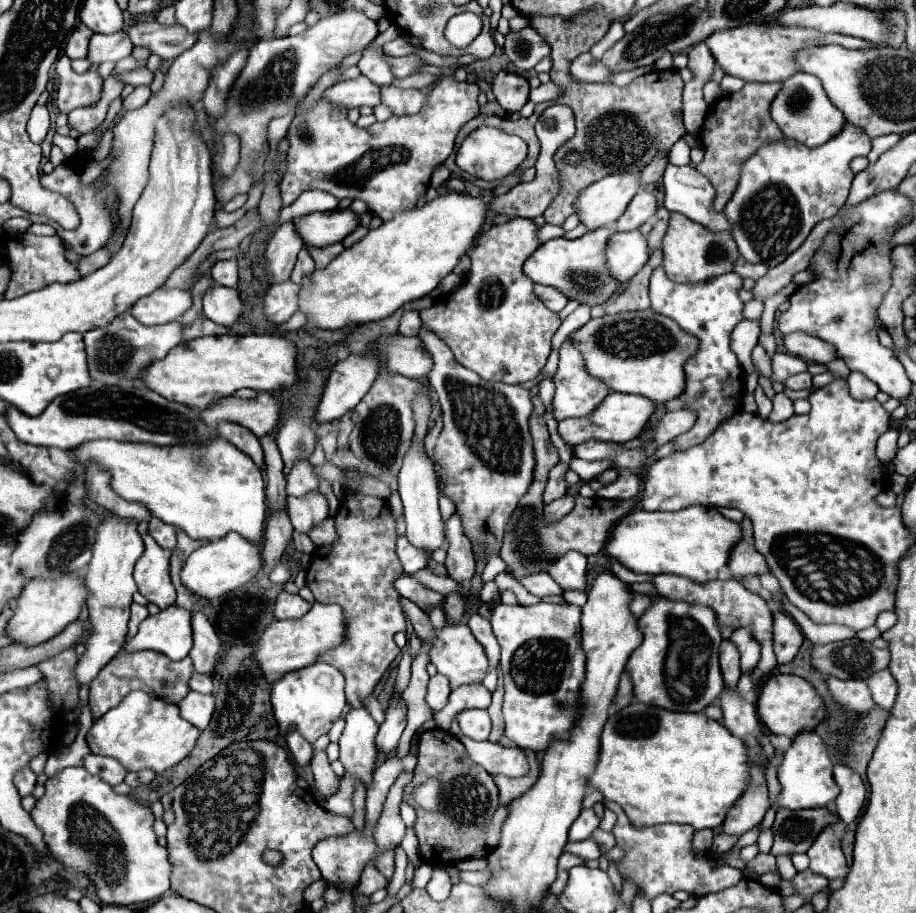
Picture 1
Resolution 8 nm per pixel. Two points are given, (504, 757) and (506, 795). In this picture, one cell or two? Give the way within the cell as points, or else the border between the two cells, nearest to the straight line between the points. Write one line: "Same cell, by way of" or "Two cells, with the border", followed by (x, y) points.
Two cells, with the border (493, 775), (502, 775), (513, 779), (520, 779), (522, 776), (527, 776), (529, 772), (529, 762), (526, 753), (523, 751), (523, 749)

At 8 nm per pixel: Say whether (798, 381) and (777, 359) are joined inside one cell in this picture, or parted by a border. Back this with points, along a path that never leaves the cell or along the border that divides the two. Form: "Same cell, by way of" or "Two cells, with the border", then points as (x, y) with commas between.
Two cells, with the border (784, 383), (790, 376), (793, 376), (794, 374), (804, 373), (807, 371)

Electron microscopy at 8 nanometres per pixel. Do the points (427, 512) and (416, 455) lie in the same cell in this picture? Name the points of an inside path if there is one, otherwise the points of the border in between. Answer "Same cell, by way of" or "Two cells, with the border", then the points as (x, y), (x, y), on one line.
Same cell, by way of (425, 484)

